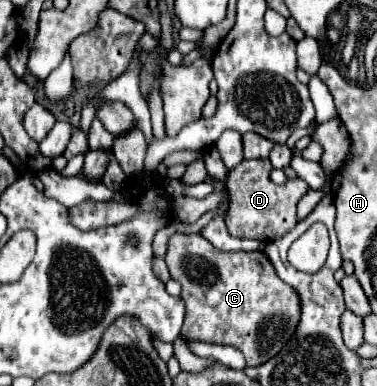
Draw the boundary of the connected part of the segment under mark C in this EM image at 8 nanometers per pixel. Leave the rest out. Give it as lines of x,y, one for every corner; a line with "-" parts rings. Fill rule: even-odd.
174,233
168,239
168,251
164,261
170,269
172,279
182,285
182,299
186,303
186,319
180,333
182,339
234,345
244,353
246,365
258,367
272,359
296,331
298,295
294,295
294,289
290,289
290,285
286,285
274,273
270,259
262,251
226,253
212,247
212,243
206,241
202,235

